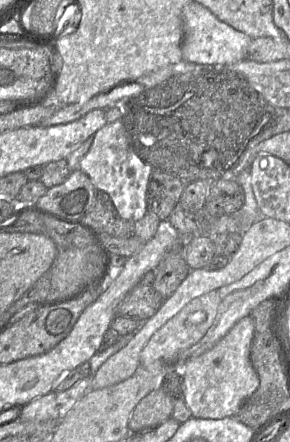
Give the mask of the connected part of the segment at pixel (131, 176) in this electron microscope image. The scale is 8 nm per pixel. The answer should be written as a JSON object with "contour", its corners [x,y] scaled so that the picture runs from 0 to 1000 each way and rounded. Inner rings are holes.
{"contour":[[[417,271],[369,278],[321,310],[307,342],[276,362],[272,382],[303,396],[331,430],[379,443],[414,491],[452,502],[483,498],[510,480],[507,425],[528,380],[462,344]]]}

